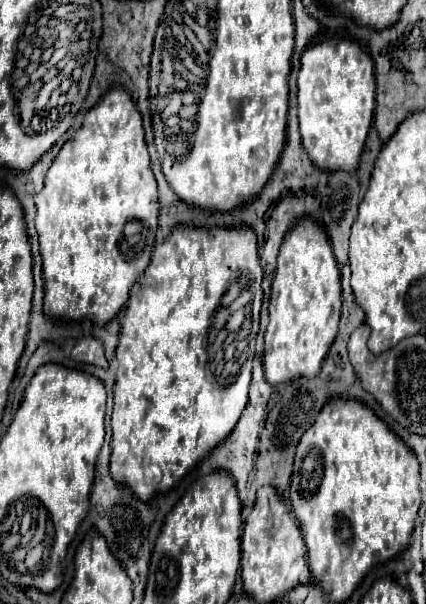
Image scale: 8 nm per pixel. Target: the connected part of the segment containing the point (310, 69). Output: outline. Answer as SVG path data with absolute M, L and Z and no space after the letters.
M343 38L317 42L309 46L309 50L305 50L301 58L297 84L299 84L297 98L299 98L301 142L313 166L325 172L345 170L347 174L353 174L359 168L359 160L361 160L365 140L373 122L373 112L375 112L375 74L373 74L373 62L369 54L363 52L357 42L343 40Z

